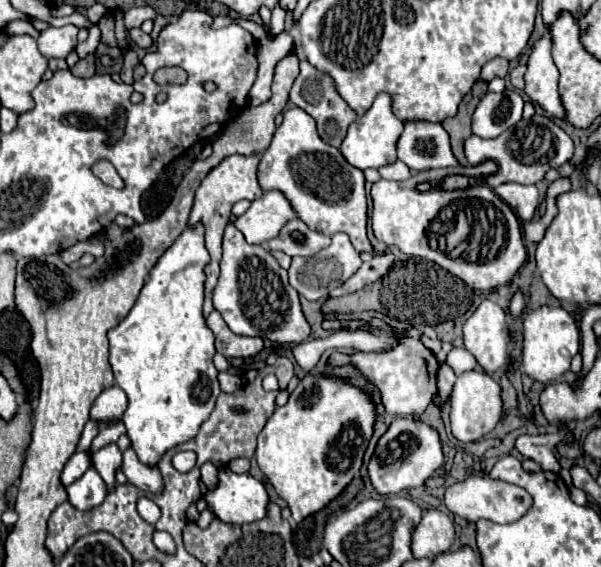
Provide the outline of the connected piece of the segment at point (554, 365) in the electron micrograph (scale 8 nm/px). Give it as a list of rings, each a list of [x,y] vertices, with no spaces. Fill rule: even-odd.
[[[541,306],[525,316],[523,326],[523,372],[541,384],[555,382],[571,368],[571,358],[579,352],[579,330],[571,314],[561,306]]]

